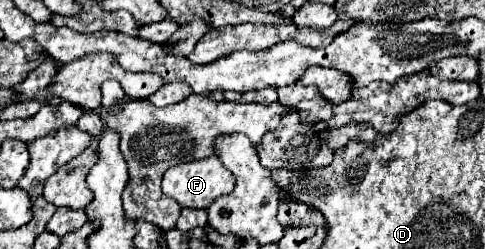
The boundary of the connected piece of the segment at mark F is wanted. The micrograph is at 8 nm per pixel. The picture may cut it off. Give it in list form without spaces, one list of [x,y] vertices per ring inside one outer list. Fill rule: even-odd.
[[[214,155],[210,159],[200,159],[200,161],[192,161],[192,163],[170,167],[164,173],[164,179],[162,179],[162,193],[166,197],[178,201],[182,207],[208,209],[214,203],[214,199],[230,193],[230,189],[234,189],[234,185],[236,185],[234,175],[230,175],[230,171]]]

